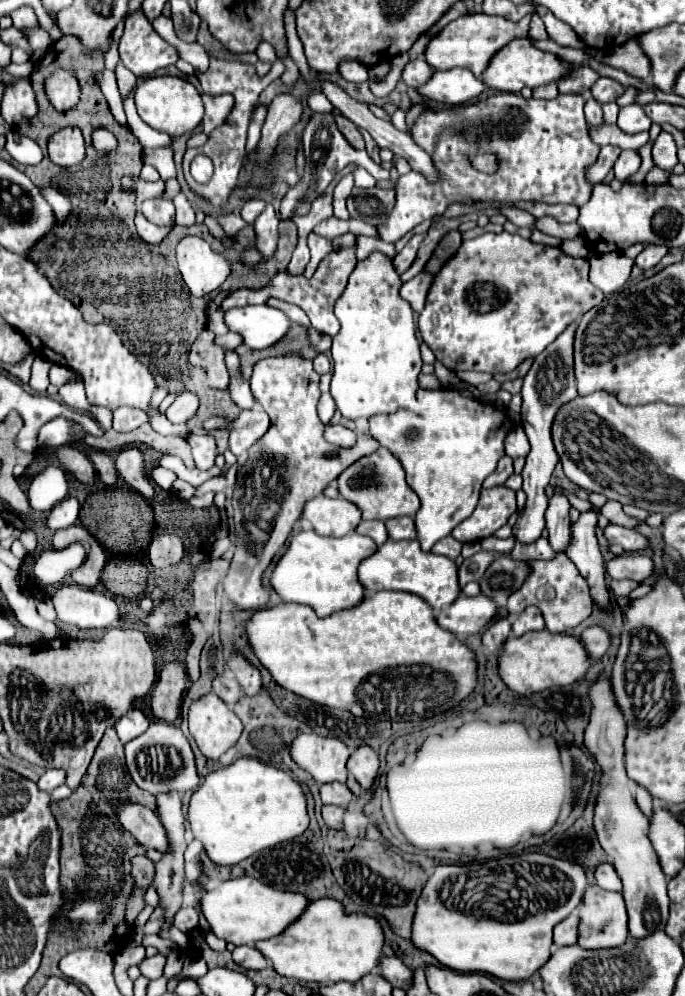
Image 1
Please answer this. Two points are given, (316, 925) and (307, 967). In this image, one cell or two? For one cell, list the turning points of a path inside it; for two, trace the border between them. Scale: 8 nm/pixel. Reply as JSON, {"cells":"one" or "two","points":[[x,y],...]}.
{"cells":"one","points":[[320,946]]}

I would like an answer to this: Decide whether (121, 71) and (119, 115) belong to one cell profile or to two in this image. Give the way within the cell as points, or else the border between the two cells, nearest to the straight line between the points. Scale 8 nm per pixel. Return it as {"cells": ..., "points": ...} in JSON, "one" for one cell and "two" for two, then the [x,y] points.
{"cells":"two","points":[[115,71],[116,81],[118,83],[120,95],[122,97],[122,101],[124,102]]}

